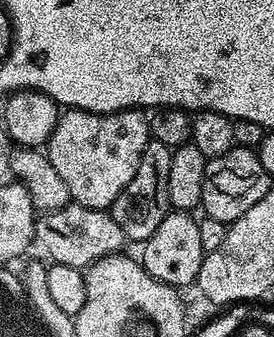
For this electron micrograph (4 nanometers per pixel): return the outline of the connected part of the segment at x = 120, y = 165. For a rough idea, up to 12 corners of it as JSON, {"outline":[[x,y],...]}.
{"outline":[[61,111],[46,145],[72,200],[111,209],[148,116]]}

